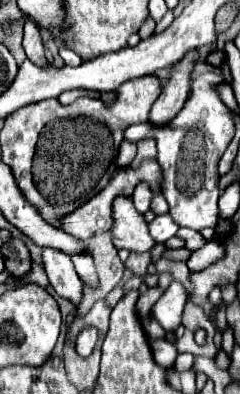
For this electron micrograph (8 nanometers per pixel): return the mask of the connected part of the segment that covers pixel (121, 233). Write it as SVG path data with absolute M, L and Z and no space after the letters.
M117 198L113 204L113 242L117 248L129 252L149 252L155 246L155 240L149 234L145 218L133 208L131 198Z

